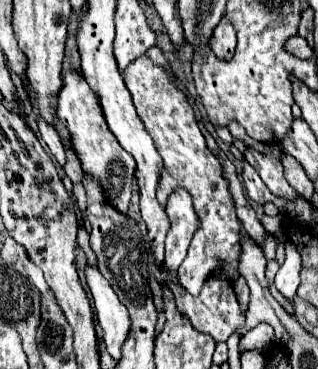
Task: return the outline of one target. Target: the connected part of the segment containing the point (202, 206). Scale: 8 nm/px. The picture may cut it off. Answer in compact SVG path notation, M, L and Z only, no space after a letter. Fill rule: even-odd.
M142 55L140 59L134 59L128 65L128 71L124 71L126 87L134 99L136 111L146 125L148 133L154 139L156 151L162 157L162 171L160 171L160 183L156 197L160 199L160 205L166 207L168 195L182 187L190 191L194 201L194 211L198 215L200 227L192 237L190 249L186 259L182 261L178 269L178 279L182 287L196 295L202 291L202 285L206 279L222 271L230 281L236 281L238 275L238 261L240 261L240 239L242 239L242 225L236 217L234 199L228 191L226 177L222 173L222 165L218 157L206 147L206 139L198 127L198 121L194 117L194 111L186 99L186 95L174 85L174 81L168 77L168 73L152 63L148 55Z

